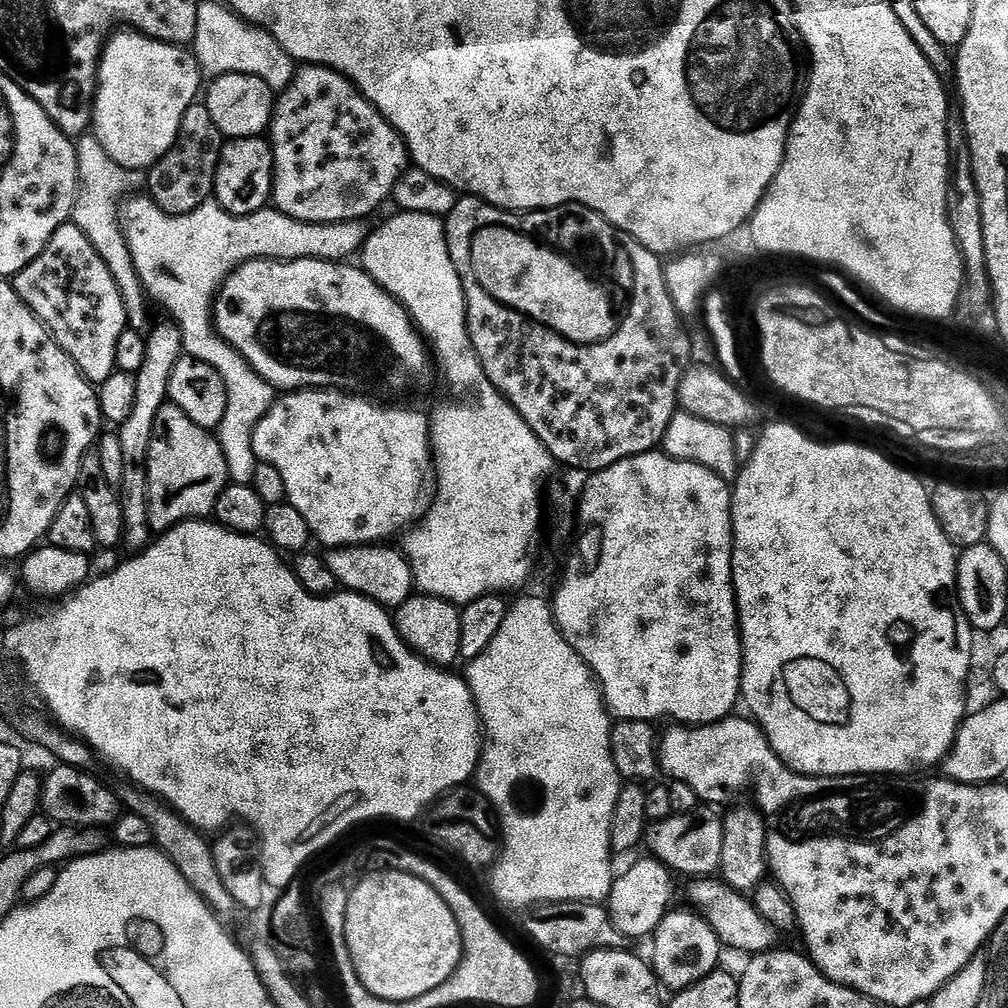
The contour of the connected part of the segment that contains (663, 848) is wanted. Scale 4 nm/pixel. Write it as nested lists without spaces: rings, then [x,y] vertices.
[[[686,812],[657,820],[646,833],[646,848],[653,857],[659,858],[672,869],[673,873],[687,878],[712,878],[719,873],[722,862],[722,838],[724,821],[712,812]]]

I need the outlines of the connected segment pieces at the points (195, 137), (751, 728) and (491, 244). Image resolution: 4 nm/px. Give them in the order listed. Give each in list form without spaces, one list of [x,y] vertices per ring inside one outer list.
[[[197,102],[190,105],[182,118],[180,137],[177,138],[176,145],[158,163],[153,164],[147,173],[147,191],[152,199],[174,216],[193,212],[198,210],[198,206],[209,203],[216,186],[216,171],[225,143],[226,137],[221,134],[214,118],[210,116],[207,103]]]
[[[740,714],[727,716],[716,724],[697,724],[689,726],[677,723],[668,733],[660,736],[660,772],[672,780],[681,780],[695,790],[697,799],[712,804],[722,804],[738,795],[754,778],[758,778],[757,807],[767,815],[781,813],[795,805],[802,797],[808,798],[824,789],[827,781],[817,776],[805,776],[785,764],[784,759],[769,746],[765,735],[755,719],[743,720]]]
[[[484,232],[484,236],[477,239],[476,263],[481,280],[501,300],[540,316],[572,339],[591,342],[607,337],[612,330],[608,304],[604,304],[604,296],[588,284],[590,274],[538,240],[528,244],[510,232]]]

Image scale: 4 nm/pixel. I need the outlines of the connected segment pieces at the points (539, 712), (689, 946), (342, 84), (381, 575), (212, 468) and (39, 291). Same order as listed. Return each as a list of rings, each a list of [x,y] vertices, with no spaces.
[[[524,596],[521,600],[512,600],[508,605],[508,613],[498,634],[490,641],[490,646],[478,654],[478,658],[467,661],[466,679],[474,694],[474,702],[480,711],[482,731],[486,737],[484,752],[480,755],[478,769],[479,791],[492,801],[499,817],[502,833],[502,849],[499,859],[491,867],[492,886],[495,894],[506,904],[524,910],[537,904],[560,903],[562,901],[590,900],[592,903],[605,903],[616,877],[612,868],[612,828],[614,809],[617,806],[623,781],[619,770],[614,765],[612,748],[613,721],[604,703],[604,694],[588,663],[572,649],[570,642],[556,624],[552,605],[540,596]]]
[[[691,907],[678,908],[668,911],[650,940],[651,966],[656,971],[661,985],[672,994],[702,982],[702,978],[717,971],[721,967],[720,952],[722,953],[720,935],[710,926],[708,919]]]
[[[320,64],[297,67],[290,86],[279,93],[276,109],[272,112],[270,143],[276,167],[272,181],[274,207],[290,218],[311,224],[342,224],[346,220],[360,222],[371,212],[379,213],[410,167],[408,144],[399,130],[347,76]]]
[[[378,543],[331,549],[326,559],[330,570],[334,570],[337,585],[341,589],[357,592],[359,596],[364,596],[389,610],[402,607],[414,594],[418,576],[414,571],[414,565],[408,561],[408,557],[399,547],[388,547],[392,546]]]
[[[171,402],[164,404],[162,410],[158,410],[158,418],[154,418],[154,434],[148,455],[148,524],[153,533],[167,532],[185,520],[211,517],[222,490],[229,483],[228,463],[220,449],[219,439],[209,429],[199,428],[178,405]]]
[[[63,224],[46,250],[15,276],[14,287],[92,385],[106,382],[118,370],[118,342],[130,328],[126,306],[106,262],[77,224]]]

